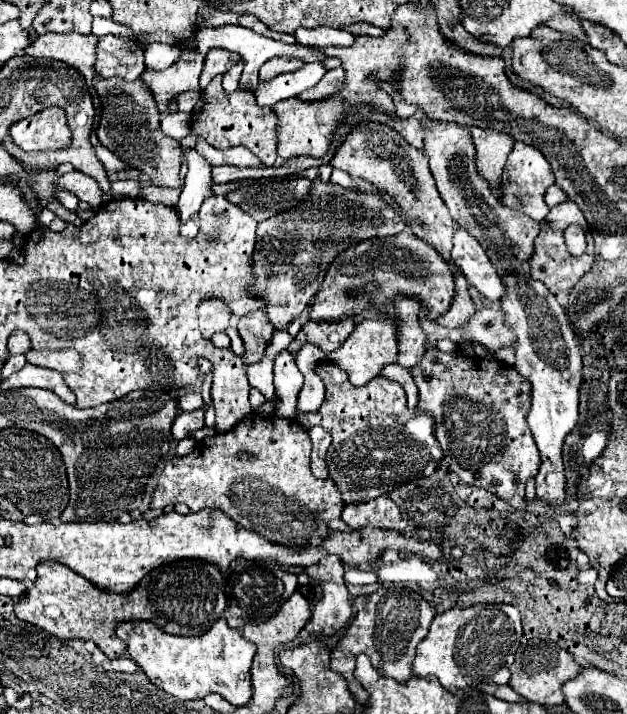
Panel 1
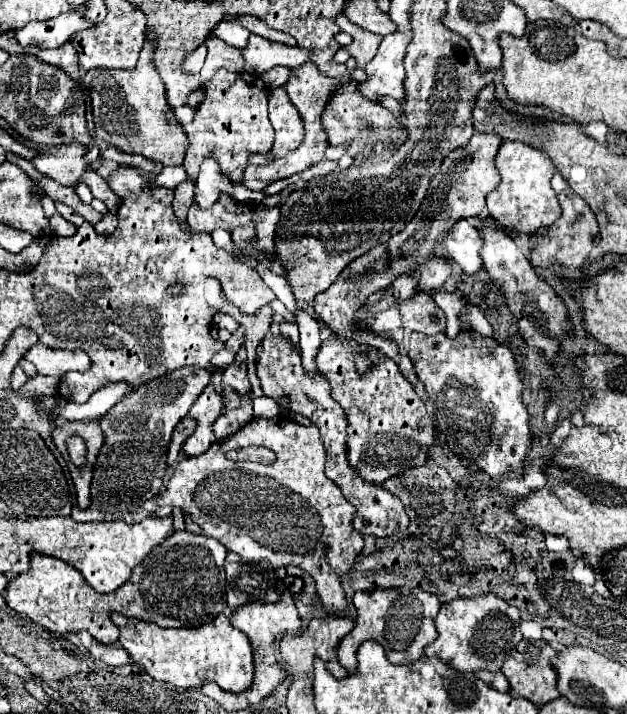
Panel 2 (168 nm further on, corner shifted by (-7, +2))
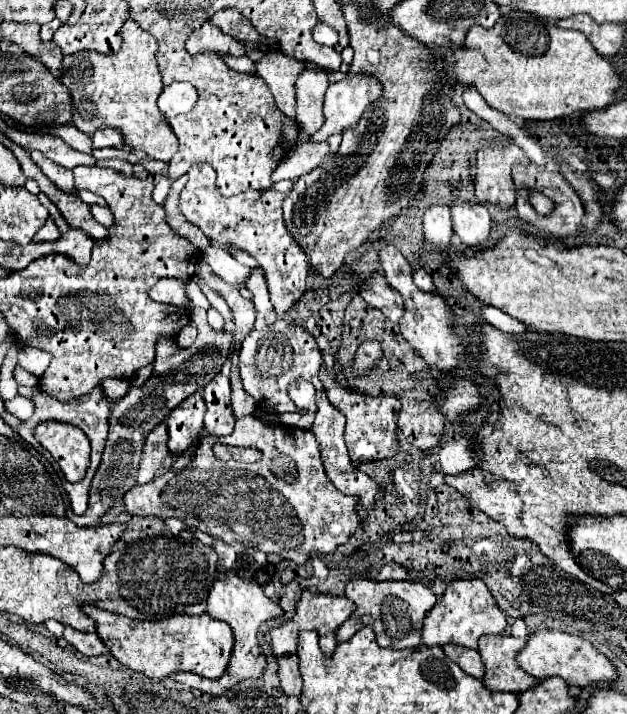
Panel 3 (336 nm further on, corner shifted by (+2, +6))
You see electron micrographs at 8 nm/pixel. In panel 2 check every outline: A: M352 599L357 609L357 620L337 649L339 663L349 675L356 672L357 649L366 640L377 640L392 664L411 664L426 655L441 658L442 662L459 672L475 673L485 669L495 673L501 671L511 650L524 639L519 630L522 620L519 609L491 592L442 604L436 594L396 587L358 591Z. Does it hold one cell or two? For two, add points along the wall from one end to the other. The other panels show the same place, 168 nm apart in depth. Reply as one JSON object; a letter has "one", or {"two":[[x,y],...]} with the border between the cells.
{"A":{"two":[[442,604],[433,619],[437,632],[436,637],[424,648],[424,654]]}}

